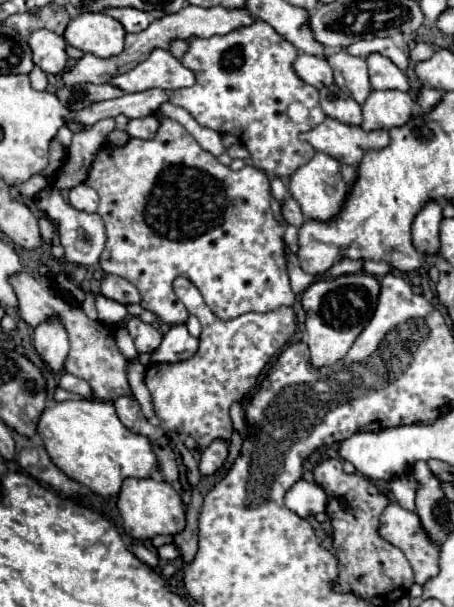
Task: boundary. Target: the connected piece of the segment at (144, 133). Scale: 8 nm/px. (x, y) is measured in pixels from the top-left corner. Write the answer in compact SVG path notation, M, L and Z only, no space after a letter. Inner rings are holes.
M154 114L154 116L146 116L146 118L138 118L138 120L132 120L128 124L128 134L134 136L134 138L142 138L142 140L150 140L156 136L158 132L158 126L160 126L160 118Z

